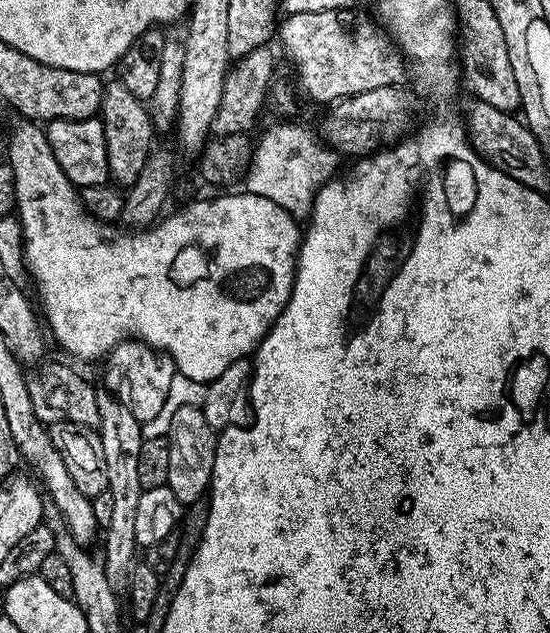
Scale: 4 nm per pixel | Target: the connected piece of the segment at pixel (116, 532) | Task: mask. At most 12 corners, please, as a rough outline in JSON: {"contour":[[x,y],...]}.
{"contour":[[97,392],[98,432],[113,515],[104,574],[127,592],[138,546],[135,516],[142,425],[127,402]]}

